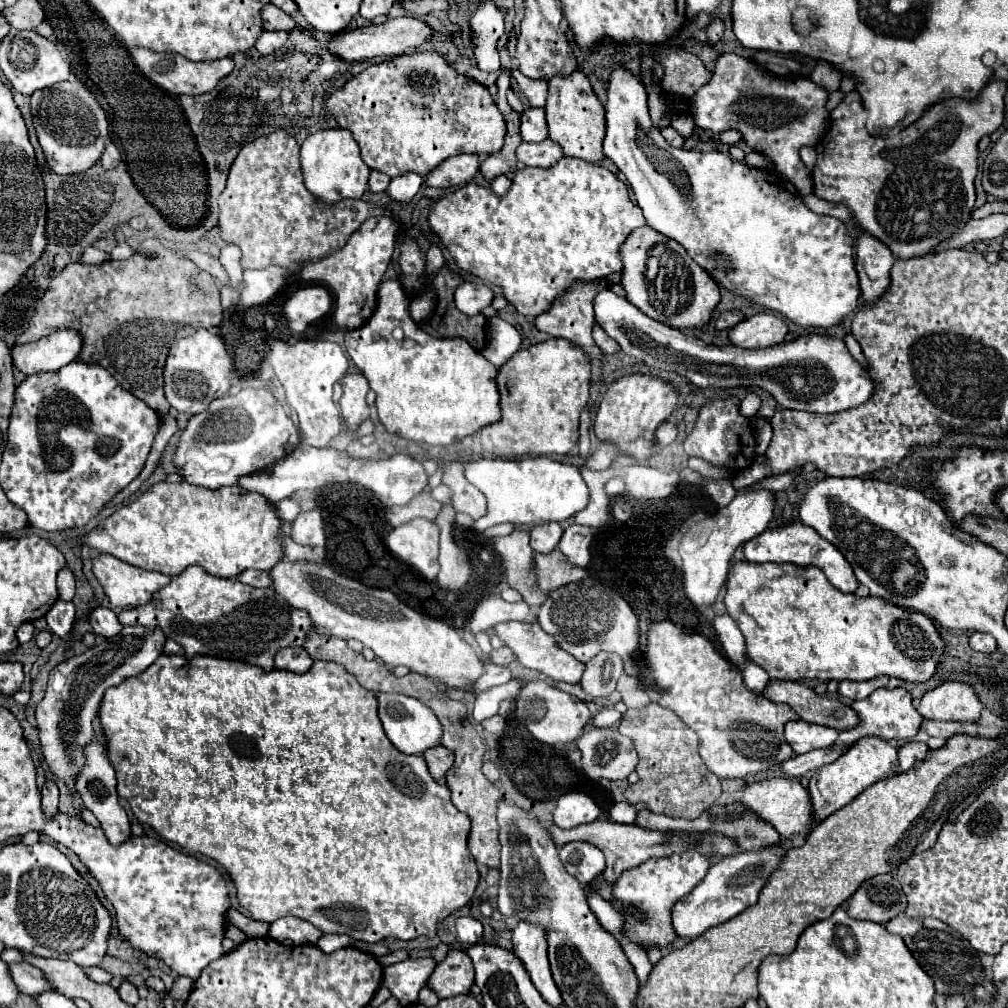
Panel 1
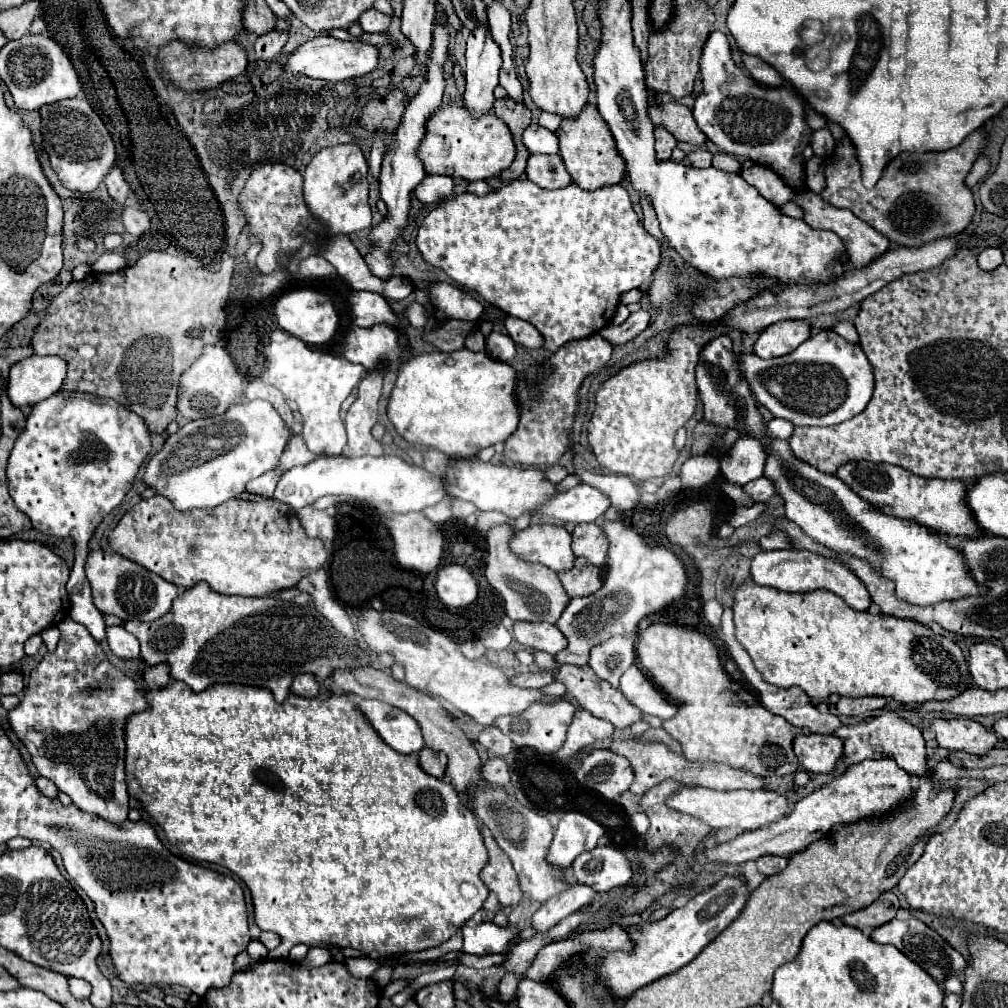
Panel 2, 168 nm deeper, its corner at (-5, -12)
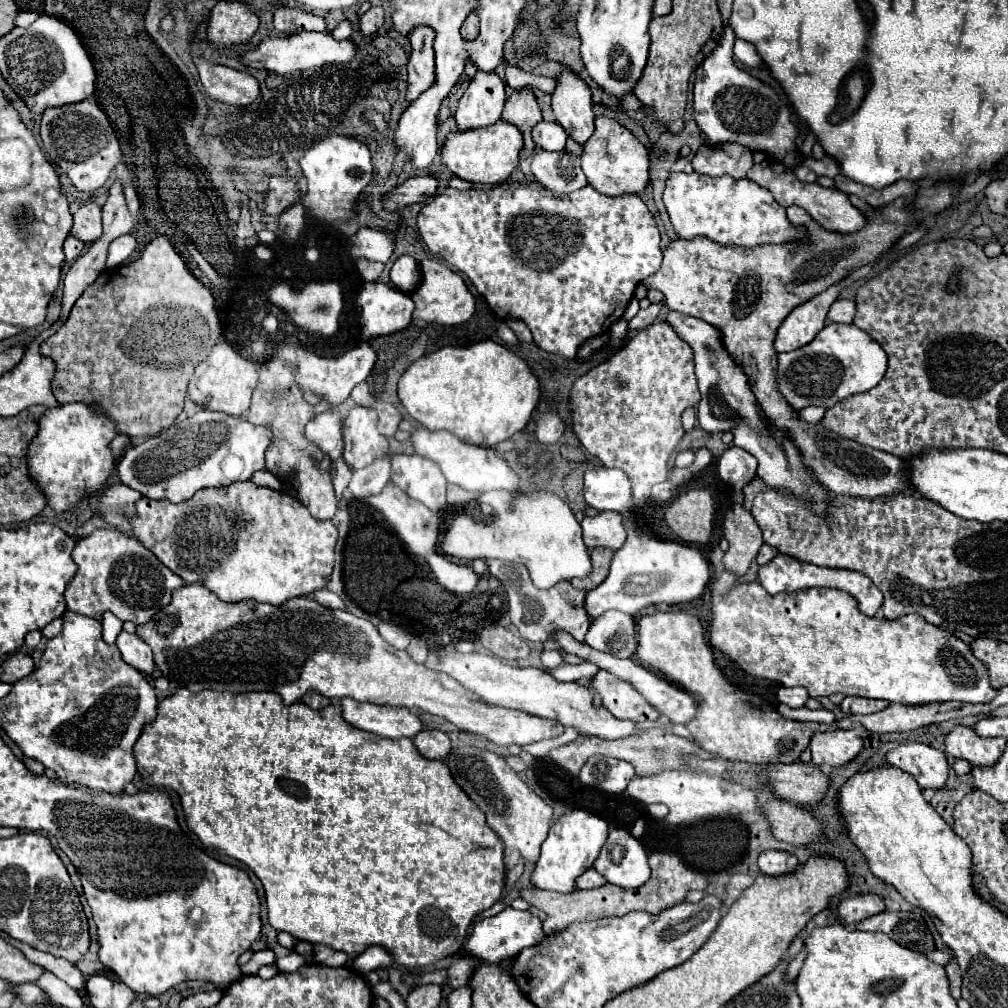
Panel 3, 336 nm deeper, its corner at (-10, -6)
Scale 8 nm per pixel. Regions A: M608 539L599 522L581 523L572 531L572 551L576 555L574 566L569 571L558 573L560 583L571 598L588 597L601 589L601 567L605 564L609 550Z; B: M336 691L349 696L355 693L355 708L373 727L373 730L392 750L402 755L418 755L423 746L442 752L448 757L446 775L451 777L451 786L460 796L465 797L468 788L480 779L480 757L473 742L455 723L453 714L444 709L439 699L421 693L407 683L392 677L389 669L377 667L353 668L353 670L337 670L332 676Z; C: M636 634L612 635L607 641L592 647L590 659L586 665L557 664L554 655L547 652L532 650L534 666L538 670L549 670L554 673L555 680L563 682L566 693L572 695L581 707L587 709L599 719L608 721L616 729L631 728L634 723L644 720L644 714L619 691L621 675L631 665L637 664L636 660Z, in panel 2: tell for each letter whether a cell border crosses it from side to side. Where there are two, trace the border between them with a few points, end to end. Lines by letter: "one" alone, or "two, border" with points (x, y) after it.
A: two, border (576, 557), (584, 557), (593, 564), (601, 566)
B: two, border (357, 699), (378, 699), (404, 710), (418, 724), (425, 745)
C: two, border (588, 663), (598, 678), (602, 678), (617, 688)

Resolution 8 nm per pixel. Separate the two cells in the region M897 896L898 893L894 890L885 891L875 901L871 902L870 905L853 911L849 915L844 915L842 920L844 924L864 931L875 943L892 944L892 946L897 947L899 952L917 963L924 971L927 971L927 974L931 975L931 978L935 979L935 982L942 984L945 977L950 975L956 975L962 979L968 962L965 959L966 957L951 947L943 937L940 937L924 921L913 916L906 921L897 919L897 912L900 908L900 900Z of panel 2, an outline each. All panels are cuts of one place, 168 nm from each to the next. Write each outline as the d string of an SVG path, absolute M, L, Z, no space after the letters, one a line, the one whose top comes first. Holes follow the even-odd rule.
M894 890L885 891L870 905L853 911L849 915L844 915L842 920L844 924L860 929L865 934L870 934L870 931L896 919L900 908L900 900L897 896L898 893Z
M911 916L906 921L897 918L892 919L890 922L883 924L883 926L870 931L868 937L875 941L875 943L892 944L892 946L897 947L899 952L917 963L924 971L927 971L927 974L931 975L932 979L935 979L935 982L942 984L945 977L950 975L963 978L963 972L966 970L968 962L965 959L966 957L951 947L934 929L916 917Z

